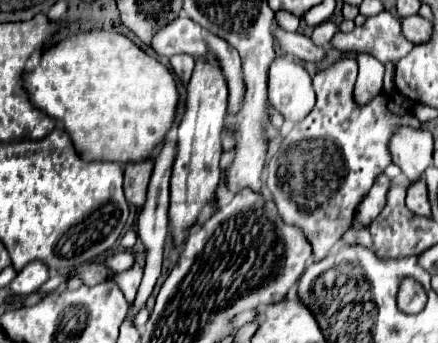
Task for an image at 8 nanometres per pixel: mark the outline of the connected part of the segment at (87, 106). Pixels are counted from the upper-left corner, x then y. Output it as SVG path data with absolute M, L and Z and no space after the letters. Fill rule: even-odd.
M107 30L77 32L43 50L39 66L23 74L23 88L39 110L63 124L83 160L109 160L117 164L151 158L153 146L163 140L173 122L179 100L175 80L161 62L137 48L127 36Z

